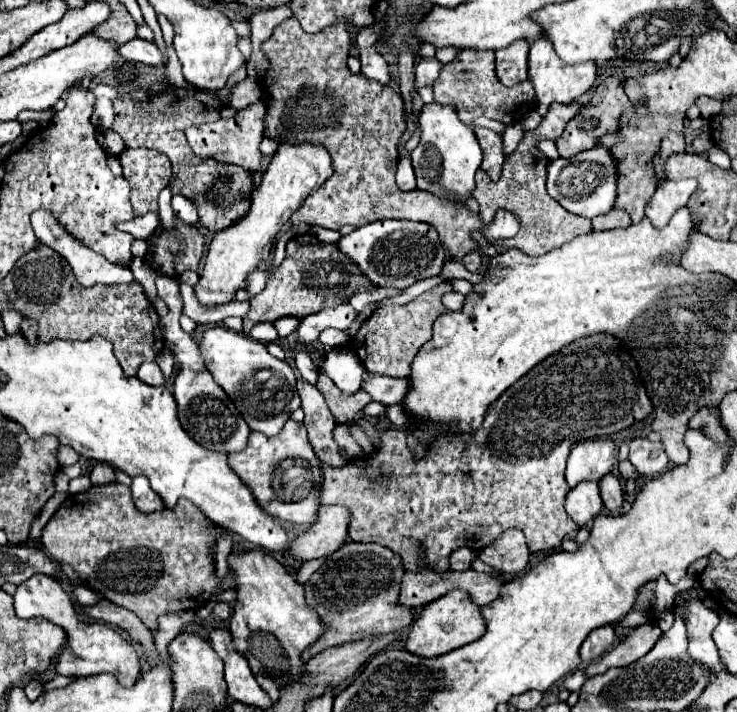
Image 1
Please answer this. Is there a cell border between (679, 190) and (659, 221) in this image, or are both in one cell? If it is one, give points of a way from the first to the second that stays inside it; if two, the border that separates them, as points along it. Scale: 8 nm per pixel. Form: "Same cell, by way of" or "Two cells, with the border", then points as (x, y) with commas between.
Same cell, by way of (669, 204)

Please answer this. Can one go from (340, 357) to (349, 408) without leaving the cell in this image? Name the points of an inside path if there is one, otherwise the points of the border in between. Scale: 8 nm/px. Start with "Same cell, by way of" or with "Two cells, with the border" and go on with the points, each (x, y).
Two cells, with the border (321, 372), (324, 372), (336, 384), (336, 387), (346, 395), (358, 393), (362, 389)

